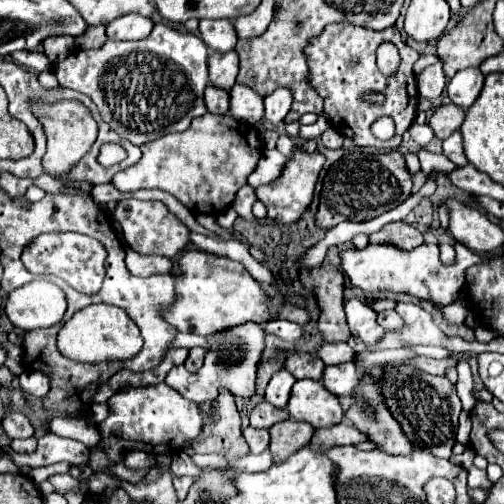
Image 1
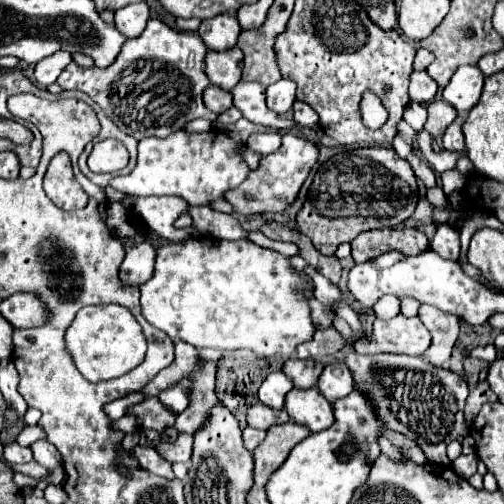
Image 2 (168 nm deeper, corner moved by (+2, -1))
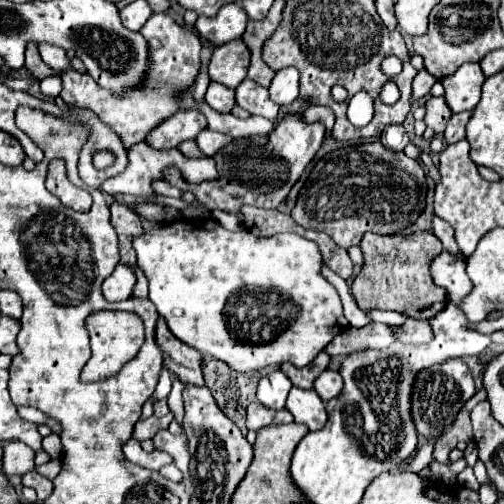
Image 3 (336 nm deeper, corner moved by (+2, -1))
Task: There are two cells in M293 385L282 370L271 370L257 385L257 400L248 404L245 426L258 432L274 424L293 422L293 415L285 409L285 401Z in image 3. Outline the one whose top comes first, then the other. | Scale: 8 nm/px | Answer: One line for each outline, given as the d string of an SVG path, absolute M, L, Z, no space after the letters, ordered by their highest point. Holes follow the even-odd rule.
M271 370L257 385L257 400L270 409L285 409L285 401L293 385L282 370Z
M254 401L254 403L248 404L244 424L249 430L258 432L263 427L290 422L293 422L293 415L286 409L270 409L262 403Z

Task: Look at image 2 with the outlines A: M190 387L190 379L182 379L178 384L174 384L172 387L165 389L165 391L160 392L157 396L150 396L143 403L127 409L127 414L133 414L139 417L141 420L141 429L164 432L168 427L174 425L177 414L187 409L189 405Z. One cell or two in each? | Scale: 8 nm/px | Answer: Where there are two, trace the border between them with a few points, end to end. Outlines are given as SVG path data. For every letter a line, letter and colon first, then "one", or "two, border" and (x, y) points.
A: two, border (157, 396), (157, 400), (163, 406), (176, 414)

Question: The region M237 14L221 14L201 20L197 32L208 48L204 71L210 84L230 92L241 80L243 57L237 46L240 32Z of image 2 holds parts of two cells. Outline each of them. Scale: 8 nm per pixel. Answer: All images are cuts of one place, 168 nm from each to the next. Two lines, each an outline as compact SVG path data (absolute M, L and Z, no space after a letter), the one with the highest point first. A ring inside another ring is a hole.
M226 13L201 20L197 32L208 50L221 52L237 46L242 30L237 14Z
M238 46L221 52L208 50L204 71L210 84L230 92L241 80L243 57L242 50Z

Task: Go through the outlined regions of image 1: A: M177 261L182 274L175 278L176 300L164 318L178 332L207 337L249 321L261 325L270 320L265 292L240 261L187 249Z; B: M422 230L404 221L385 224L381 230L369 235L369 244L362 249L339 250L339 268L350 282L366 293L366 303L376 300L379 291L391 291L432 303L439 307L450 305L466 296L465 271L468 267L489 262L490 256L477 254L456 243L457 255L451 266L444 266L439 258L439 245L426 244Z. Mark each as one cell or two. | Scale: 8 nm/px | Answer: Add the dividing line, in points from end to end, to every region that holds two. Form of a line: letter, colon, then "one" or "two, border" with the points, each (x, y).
A: one
B: two, border (369, 243), (387, 243), (404, 250), (424, 243)

